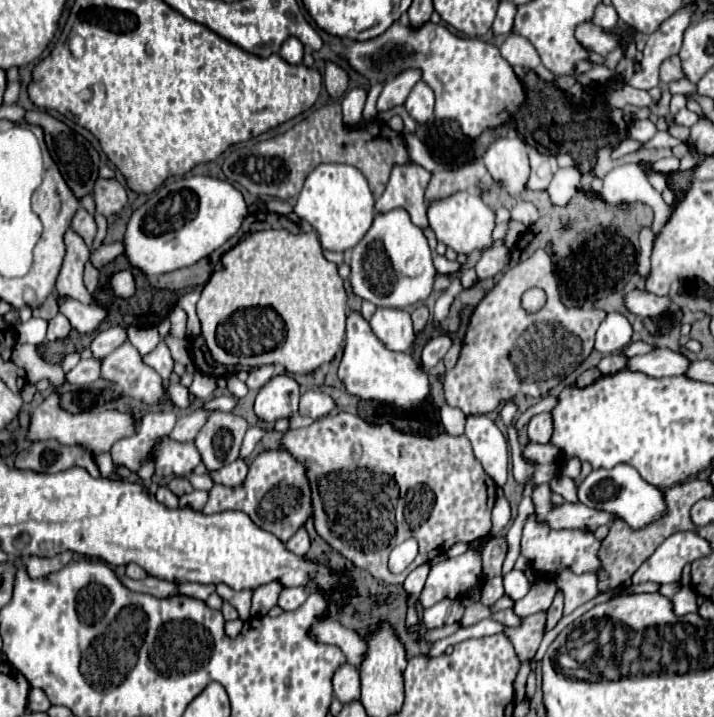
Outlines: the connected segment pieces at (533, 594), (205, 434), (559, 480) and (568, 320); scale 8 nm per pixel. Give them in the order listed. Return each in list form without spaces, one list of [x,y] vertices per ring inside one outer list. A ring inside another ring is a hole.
[[[547,579],[547,581],[541,581],[535,589],[535,585],[529,589],[529,593],[519,599],[513,607],[515,615],[519,617],[527,617],[527,615],[533,615],[537,611],[547,611],[551,601],[553,601],[553,595],[557,591],[557,585],[553,579]]]
[[[215,411],[195,439],[195,447],[207,473],[217,471],[239,457],[239,447],[247,431],[247,421],[235,413]]]
[[[559,475],[559,477],[555,477],[555,479],[551,481],[551,489],[553,489],[555,493],[563,495],[567,503],[579,503],[579,499],[577,499],[577,489],[575,489],[573,479],[569,479],[569,477],[565,477],[565,475]]]
[[[537,249],[527,261],[509,269],[489,295],[475,307],[457,365],[447,371],[443,389],[445,401],[459,407],[465,415],[495,411],[515,393],[541,397],[571,375],[593,351],[595,331],[607,317],[601,309],[565,307],[559,299],[558,281],[549,255]],[[529,287],[541,287],[547,293],[547,305],[539,313],[527,313],[521,307],[521,295]],[[493,383],[501,383],[499,389]]]

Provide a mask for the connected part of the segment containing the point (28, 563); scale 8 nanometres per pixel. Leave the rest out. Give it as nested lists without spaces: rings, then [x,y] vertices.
[[[71,551],[61,553],[57,557],[51,557],[51,559],[41,559],[41,557],[31,555],[31,557],[25,557],[23,563],[27,567],[29,577],[39,579],[39,577],[45,577],[45,575],[49,575],[53,571],[59,571],[61,567],[64,567],[71,561],[72,557],[73,553]]]

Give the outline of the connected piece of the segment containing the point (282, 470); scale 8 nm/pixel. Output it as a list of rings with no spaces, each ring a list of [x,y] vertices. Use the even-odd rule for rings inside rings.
[[[285,449],[263,451],[249,465],[249,475],[241,487],[215,485],[209,491],[209,501],[203,513],[221,513],[227,509],[247,513],[257,527],[273,533],[285,543],[311,517],[311,491],[305,477],[305,467]]]

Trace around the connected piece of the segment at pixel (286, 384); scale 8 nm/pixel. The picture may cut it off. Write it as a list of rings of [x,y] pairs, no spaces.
[[[289,375],[271,377],[255,399],[255,413],[261,421],[275,423],[277,419],[297,413],[299,385]]]

